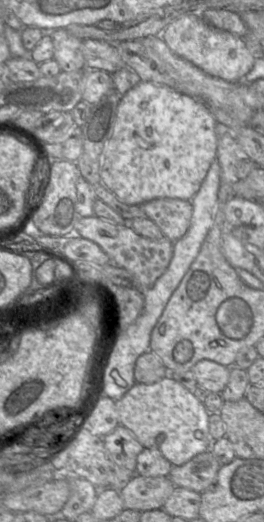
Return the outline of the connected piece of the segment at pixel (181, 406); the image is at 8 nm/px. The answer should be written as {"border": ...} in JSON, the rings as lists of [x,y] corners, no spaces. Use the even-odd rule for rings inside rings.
{"border":[[[170,375],[152,384],[136,382],[116,401],[116,411],[119,425],[129,429],[144,448],[158,449],[173,466],[185,464],[212,444],[210,413],[204,403]]]}

